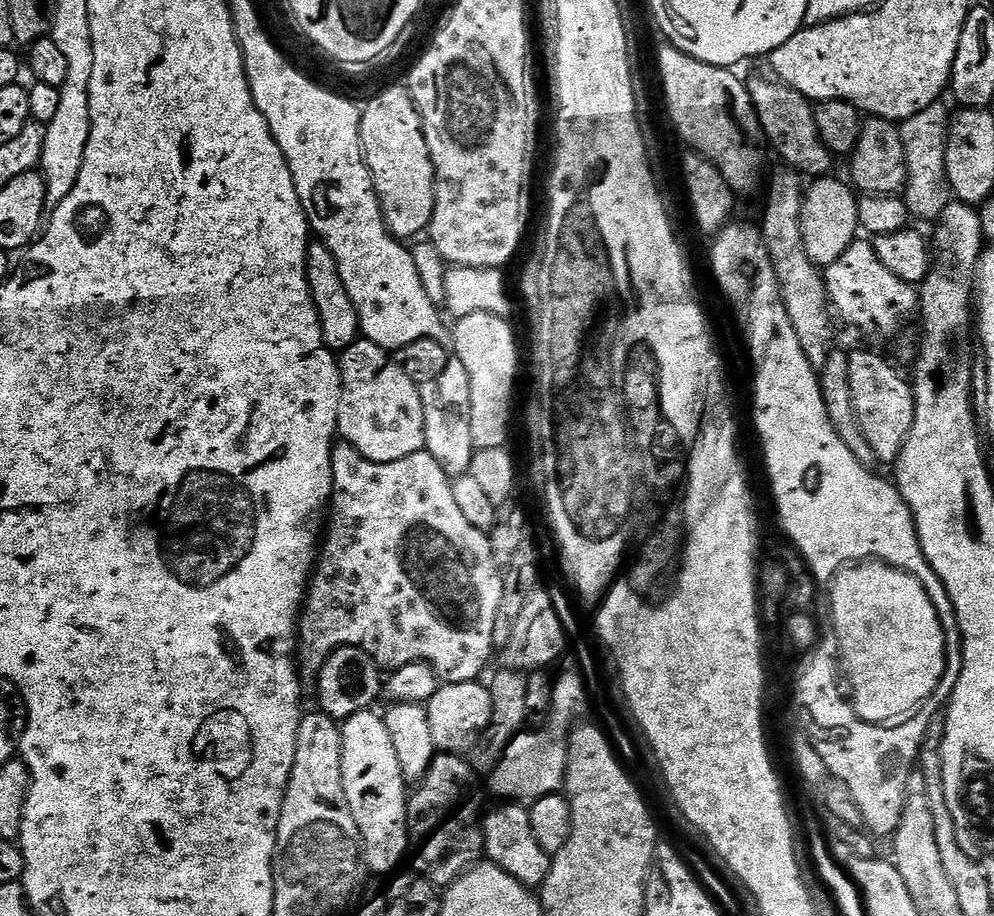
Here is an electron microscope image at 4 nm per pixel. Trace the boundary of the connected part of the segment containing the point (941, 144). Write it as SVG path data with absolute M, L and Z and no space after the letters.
M942 102L931 104L926 110L899 125L903 149L906 151L907 182L902 199L913 219L937 221L948 203L945 174L945 146L948 144L950 111Z

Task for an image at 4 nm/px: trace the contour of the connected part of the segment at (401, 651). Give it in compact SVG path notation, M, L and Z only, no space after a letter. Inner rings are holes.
M340 442L332 450L332 499L326 512L326 527L322 532L322 543L318 548L318 559L306 589L306 599L298 617L298 639L296 659L301 681L308 682L319 676L328 655L338 648L361 648L375 664L384 670L395 670L407 664L429 664L436 672L437 681L457 684L467 680L480 680L480 671L492 656L492 643L497 639L494 634L494 618L498 618L498 606L502 602L504 577L502 568L496 564L494 550L491 548L489 533L470 526L470 521L462 515L462 510L454 503L452 480L438 466L436 459L426 450L415 452L398 462L370 462L358 450Z

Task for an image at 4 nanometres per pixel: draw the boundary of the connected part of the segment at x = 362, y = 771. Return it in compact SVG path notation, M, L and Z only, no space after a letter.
M372 710L366 712L355 712L349 720L343 721L340 729L340 737L342 738L342 786L344 787L344 797L350 806L350 814L358 826L358 834L360 835L362 855L364 858L364 867L369 873L377 872L378 875L385 875L384 877L387 877L389 874L395 873L397 869L401 867L399 864L402 863L403 860L405 863L406 857L410 852L408 846L408 797L410 792L405 785L404 779L402 778L402 770L398 770L398 757L394 754L394 745L390 742L390 734L384 725L383 715L376 713L375 716L374 713L375 711Z

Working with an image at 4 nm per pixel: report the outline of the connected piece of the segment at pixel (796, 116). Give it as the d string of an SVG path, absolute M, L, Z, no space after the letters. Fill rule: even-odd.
M775 78L768 80L747 81L748 93L752 105L756 108L756 115L760 118L760 129L764 132L764 139L769 145L776 147L787 167L803 174L808 178L824 178L834 163L831 152L825 148L820 140L816 126L816 113L813 105L802 94L793 88L788 88Z

